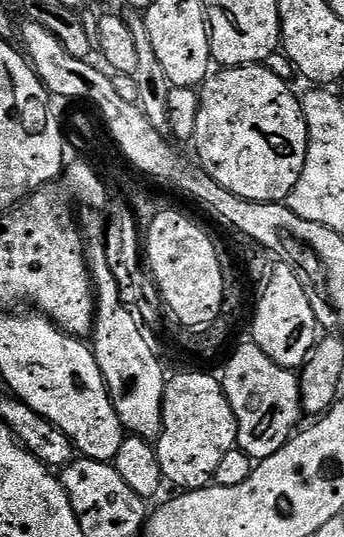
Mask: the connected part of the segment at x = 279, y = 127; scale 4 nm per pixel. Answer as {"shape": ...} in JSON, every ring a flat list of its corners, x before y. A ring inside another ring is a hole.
{"shape":[[246,64,243,68,223,68,208,75,199,92,197,130,193,147,199,155,197,164,225,190,239,195,241,200,255,203,280,203,297,186,307,157,307,123,298,95,291,93,288,81,271,73,264,66]]}

